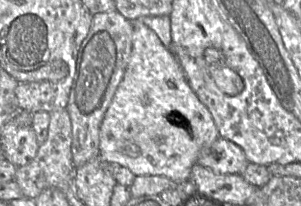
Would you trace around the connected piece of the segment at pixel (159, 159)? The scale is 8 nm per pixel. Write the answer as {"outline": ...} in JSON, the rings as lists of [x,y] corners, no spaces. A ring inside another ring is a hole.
{"outline":[[[141,20],[133,21],[128,65],[100,126],[99,157],[128,168],[135,176],[159,175],[175,183],[188,183],[201,149],[219,137],[212,115],[190,87],[175,55]]]}

